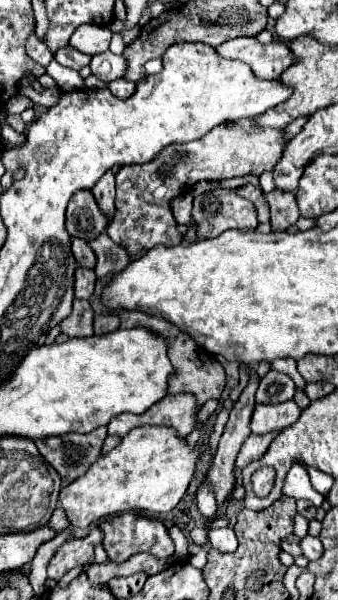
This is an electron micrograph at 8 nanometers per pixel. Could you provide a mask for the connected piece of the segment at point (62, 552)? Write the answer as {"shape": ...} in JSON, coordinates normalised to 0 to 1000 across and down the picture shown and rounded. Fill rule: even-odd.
{"shape":[[[275,880],[263,887],[263,893],[251,893],[251,897],[198,900],[192,907],[180,907],[169,913],[169,920],[157,923],[157,930],[145,933],[145,940],[139,940],[145,963],[180,963],[222,943],[269,943],[269,940],[281,940],[275,913],[299,903],[299,897],[305,897],[305,890],[287,880]]]}

